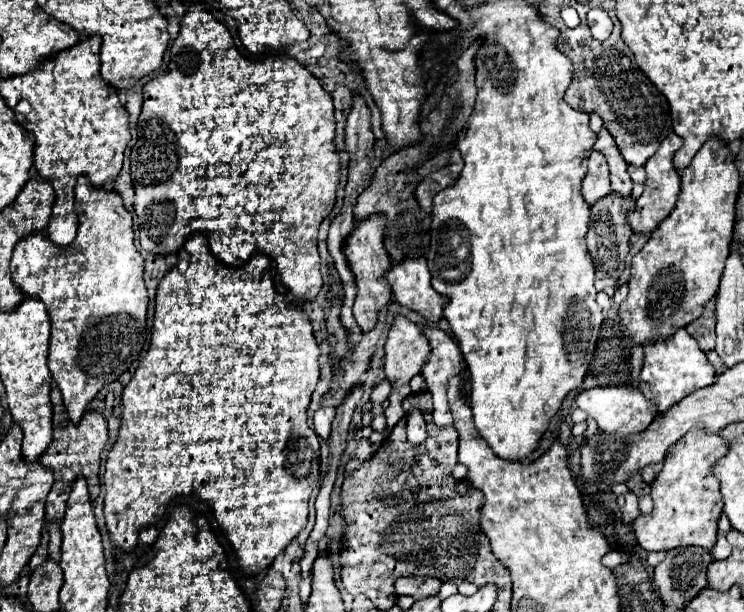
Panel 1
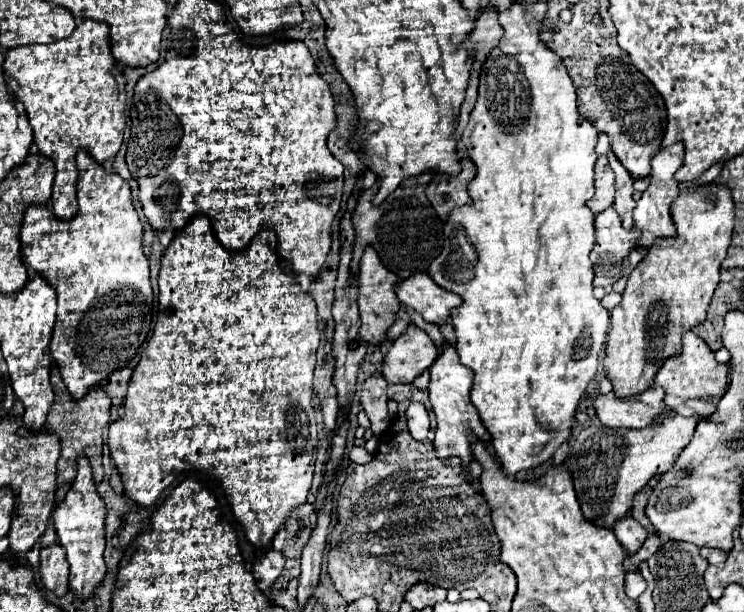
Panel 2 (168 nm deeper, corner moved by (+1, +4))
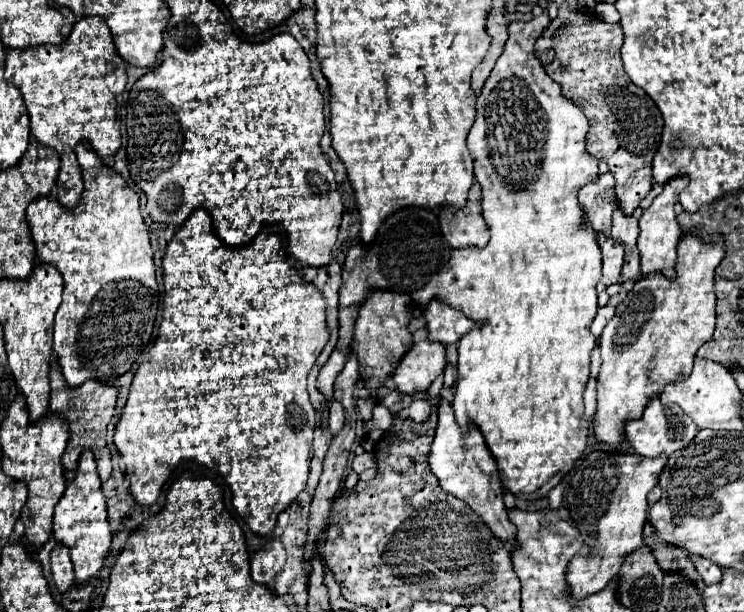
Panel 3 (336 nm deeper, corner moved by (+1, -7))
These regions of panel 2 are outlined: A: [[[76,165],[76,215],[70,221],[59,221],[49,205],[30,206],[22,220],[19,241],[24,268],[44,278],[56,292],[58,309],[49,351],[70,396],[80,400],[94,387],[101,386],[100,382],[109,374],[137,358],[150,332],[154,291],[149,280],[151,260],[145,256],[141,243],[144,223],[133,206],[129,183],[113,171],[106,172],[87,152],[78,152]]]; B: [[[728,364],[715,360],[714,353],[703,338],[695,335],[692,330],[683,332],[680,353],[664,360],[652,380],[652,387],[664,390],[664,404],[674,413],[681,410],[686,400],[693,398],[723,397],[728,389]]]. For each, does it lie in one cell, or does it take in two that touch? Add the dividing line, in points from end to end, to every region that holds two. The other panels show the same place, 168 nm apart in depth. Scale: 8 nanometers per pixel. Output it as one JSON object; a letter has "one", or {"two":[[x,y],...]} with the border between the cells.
{"A":"one","B":"one"}

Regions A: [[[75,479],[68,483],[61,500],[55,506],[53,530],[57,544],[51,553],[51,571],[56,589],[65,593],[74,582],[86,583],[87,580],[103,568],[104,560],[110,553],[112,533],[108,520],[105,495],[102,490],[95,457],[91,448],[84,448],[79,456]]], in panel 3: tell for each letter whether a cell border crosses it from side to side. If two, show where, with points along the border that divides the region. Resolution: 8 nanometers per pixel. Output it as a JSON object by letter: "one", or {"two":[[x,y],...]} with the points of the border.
{"A":{"two":[[57,542],[64,544],[68,548],[76,581]]}}

